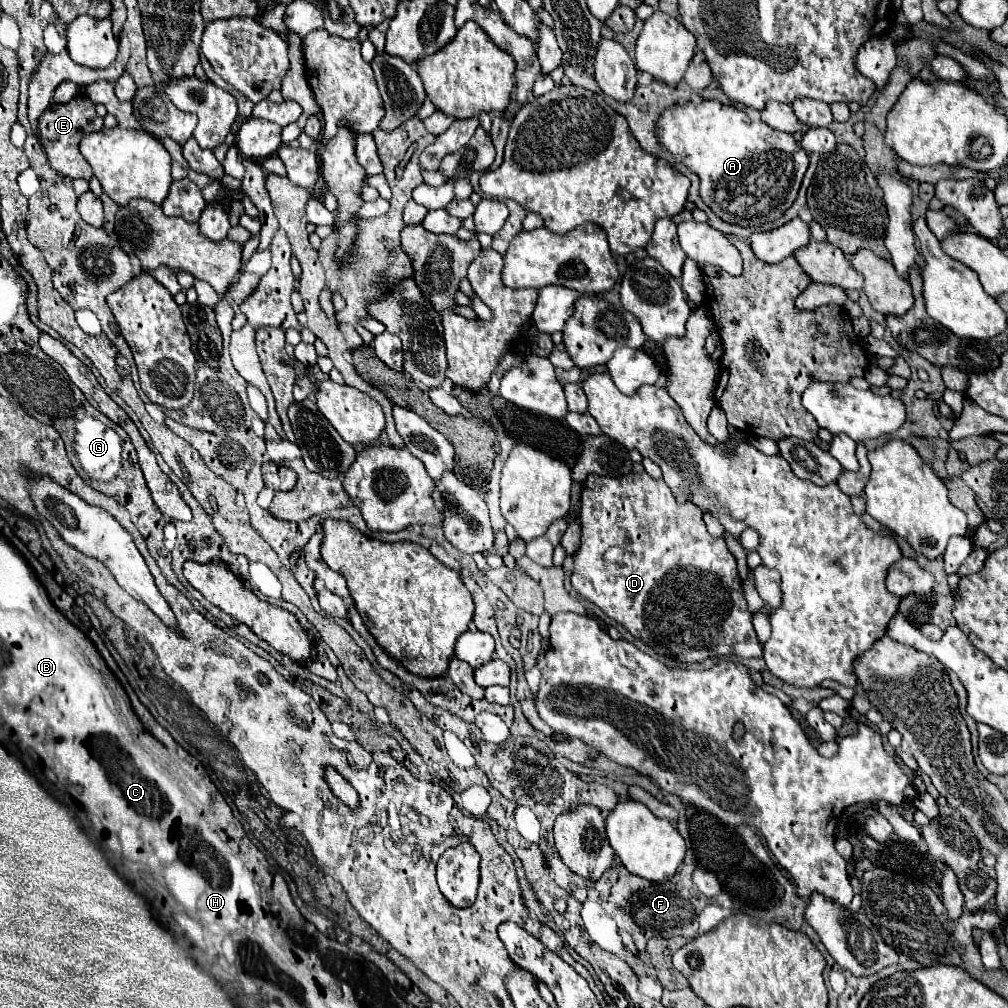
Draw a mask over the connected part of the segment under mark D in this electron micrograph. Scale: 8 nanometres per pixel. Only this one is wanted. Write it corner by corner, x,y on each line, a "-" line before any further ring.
630,473
622,477
594,477
590,475
583,483
581,492
580,527
582,527
582,543
578,551
574,553
574,571
572,571
572,587
590,599
594,605
598,605
610,619
616,619
624,629
650,645
656,653
666,655
674,661
690,661
688,655
692,653
708,653
708,655
736,655
736,657
762,657
762,645
756,639
754,627
752,627
752,615
746,609
746,599
742,591
742,581
736,571
736,559
726,547
724,539
716,539
706,531
706,525
702,521
702,511
696,505
690,505
690,501
676,501
670,493
668,485
662,479
652,479
646,473

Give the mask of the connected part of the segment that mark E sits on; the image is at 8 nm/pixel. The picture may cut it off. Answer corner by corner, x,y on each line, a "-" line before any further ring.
80,93
78,97
74,97
68,103
60,103
60,105
50,105
50,109
46,109
46,113
40,115
38,119
38,131
40,131
40,145
48,157
48,165
62,177
66,179
92,179
92,169
88,165
88,161
80,155
78,151
78,141
86,135
86,133
96,133
104,127
102,117
98,117
94,103

